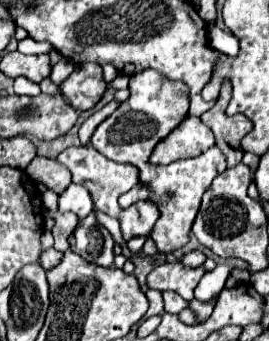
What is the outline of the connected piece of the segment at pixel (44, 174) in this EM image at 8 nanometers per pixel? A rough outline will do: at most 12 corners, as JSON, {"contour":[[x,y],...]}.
{"contour":[[36,155],[26,167],[34,181],[58,195],[72,183],[56,159]]}

